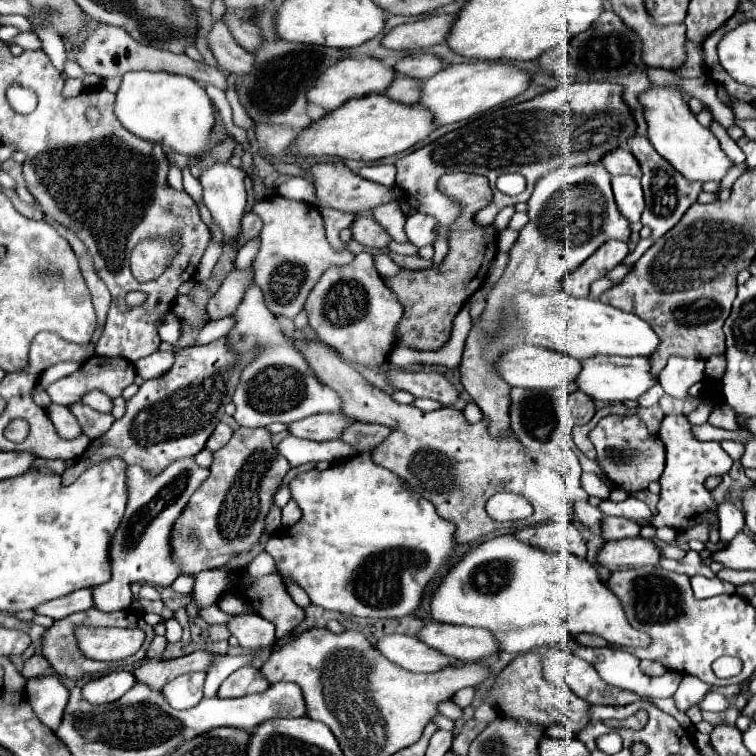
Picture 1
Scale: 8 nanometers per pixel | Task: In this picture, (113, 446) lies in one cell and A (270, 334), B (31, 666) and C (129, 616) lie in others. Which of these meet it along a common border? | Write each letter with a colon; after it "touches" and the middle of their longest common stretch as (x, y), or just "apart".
A: touches (238, 380)
B: apart
C: apart

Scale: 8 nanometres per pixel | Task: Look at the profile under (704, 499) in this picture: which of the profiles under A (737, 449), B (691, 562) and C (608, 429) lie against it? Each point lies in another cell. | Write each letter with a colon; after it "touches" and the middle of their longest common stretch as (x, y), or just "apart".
A: touches (725, 451)
B: apart
C: touches (666, 455)

